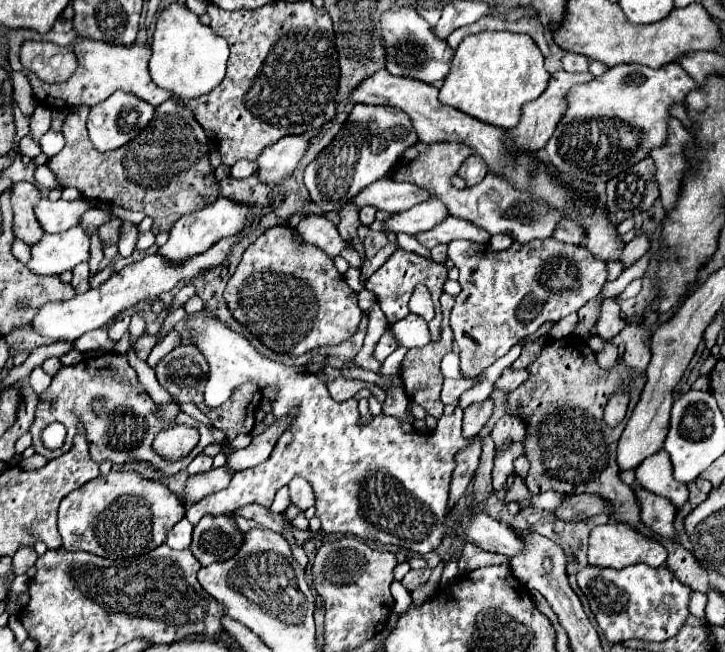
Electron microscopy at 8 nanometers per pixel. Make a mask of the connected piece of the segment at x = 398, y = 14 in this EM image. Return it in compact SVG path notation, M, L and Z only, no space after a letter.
M397 9L387 11L381 17L381 29L383 29L383 43L387 51L387 71L393 75L403 75L411 79L419 79L425 83L435 83L447 77L449 67L443 59L447 43L437 39L433 31L429 29L429 23L417 15L413 9Z

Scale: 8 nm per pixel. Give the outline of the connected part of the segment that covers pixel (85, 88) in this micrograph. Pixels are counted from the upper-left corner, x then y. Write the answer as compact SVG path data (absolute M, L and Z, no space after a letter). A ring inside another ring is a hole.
M59 17L53 25L51 31L47 33L37 33L33 29L7 29L5 31L5 39L9 43L9 65L13 71L23 71L27 75L27 79L31 81L31 87L33 87L33 95L35 99L41 103L41 105L47 105L51 109L59 109L59 107L67 107L67 109L73 109L73 107L93 107L97 105L99 101L105 101L111 93L115 93L117 89L123 89L123 91L129 91L129 93L135 93L137 97L141 97L143 101L151 103L153 107L161 105L163 101L171 99L173 95L165 89L159 89L151 77L149 77L149 69L147 69L147 63L149 63L149 57L151 57L151 49L149 49L149 43L131 43L131 45L111 45L111 43L101 43L101 41L95 41L95 39L89 39L89 37L83 37L79 35L75 29L73 29L73 21L65 19L65 17ZM27 39L35 39L35 41L53 41L57 45L65 45L65 47L73 47L77 59L79 59L79 65L75 69L75 73L67 79L64 83L57 83L57 85L49 85L45 81L41 81L39 77L35 77L31 71L27 71L21 63L19 63L19 49L21 49L21 43L27 41Z

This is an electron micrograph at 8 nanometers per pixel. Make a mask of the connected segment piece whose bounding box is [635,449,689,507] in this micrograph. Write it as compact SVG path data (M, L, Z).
M661 449L661 453L653 453L651 457L647 457L647 461L643 461L635 469L635 475L637 483L643 485L643 489L669 499L675 507L683 507L689 499L687 485L673 479L671 459L667 457L665 449Z

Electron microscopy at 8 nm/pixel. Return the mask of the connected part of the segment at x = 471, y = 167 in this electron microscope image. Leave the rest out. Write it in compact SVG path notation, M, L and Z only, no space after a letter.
M471 155L469 159L465 159L465 163L459 167L459 177L465 179L465 183L471 187L471 185L477 185L483 181L483 177L487 175L487 165L483 163L481 157L477 155Z

